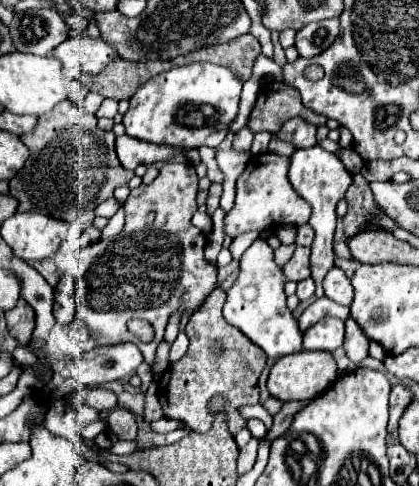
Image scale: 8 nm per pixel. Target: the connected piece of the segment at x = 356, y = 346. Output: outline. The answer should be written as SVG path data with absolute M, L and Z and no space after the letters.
M349 317L345 321L345 343L343 343L347 357L353 363L361 363L367 357L367 347L369 347L369 339L361 331L361 327L355 323L355 319Z

